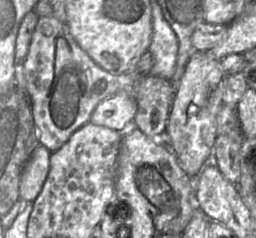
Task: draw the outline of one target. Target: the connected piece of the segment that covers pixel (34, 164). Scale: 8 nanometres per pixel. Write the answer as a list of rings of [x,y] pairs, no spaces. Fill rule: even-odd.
[[[39,144],[31,154],[20,177],[19,194],[22,200],[33,202],[39,195],[49,172],[51,152]]]

